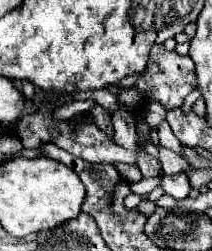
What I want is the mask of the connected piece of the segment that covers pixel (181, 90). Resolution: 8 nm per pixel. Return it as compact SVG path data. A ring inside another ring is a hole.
M155 45L149 53L149 63L145 67L145 71L141 73L135 89L141 95L141 103L139 103L139 111L149 103L149 101L157 101L161 103L167 111L181 107L185 97L195 89L195 65L191 61L189 55L179 55L177 51L167 51L163 45Z

